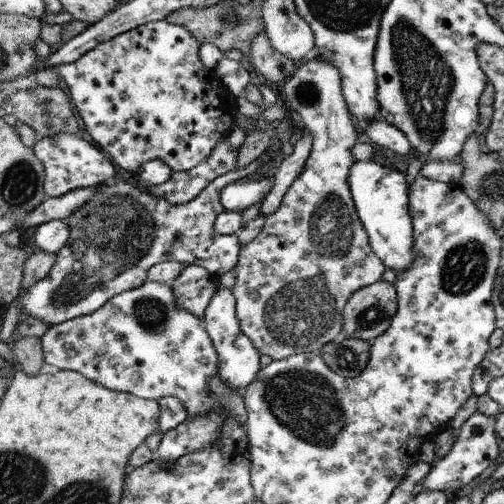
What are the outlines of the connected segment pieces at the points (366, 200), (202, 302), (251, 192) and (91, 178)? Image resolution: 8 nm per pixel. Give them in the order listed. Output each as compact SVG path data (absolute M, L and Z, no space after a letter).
M372 159L361 160L350 167L348 182L356 214L369 238L372 252L394 271L409 267L414 258L414 237L409 213L409 186L405 173Z
M184 265L180 274L174 277L174 280L170 284L174 293L176 304L181 308L190 312L195 317L202 320L205 315L206 307L212 300L214 293L219 289L220 282L218 276L211 275L205 268L200 265Z
M273 177L262 178L255 182L233 182L226 185L221 192L221 203L226 211L242 213L252 204L260 204L272 190Z
M61 133L56 137L37 138L32 148L34 154L43 162L45 168L44 190L48 197L61 197L67 192L86 187L98 187L114 177L116 168L110 158L97 146L78 135Z

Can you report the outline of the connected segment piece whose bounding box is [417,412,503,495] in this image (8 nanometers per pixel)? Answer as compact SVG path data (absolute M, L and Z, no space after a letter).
M474 413L461 426L460 434L453 447L444 459L440 459L424 478L417 491L439 490L455 495L469 488L473 480L478 478L488 466L498 461L501 455L495 433L496 417L489 417L482 413Z

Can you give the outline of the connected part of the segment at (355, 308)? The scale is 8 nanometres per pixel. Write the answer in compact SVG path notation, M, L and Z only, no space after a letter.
M380 280L357 290L343 308L343 329L348 337L368 342L391 325L397 311L397 292L393 283Z

